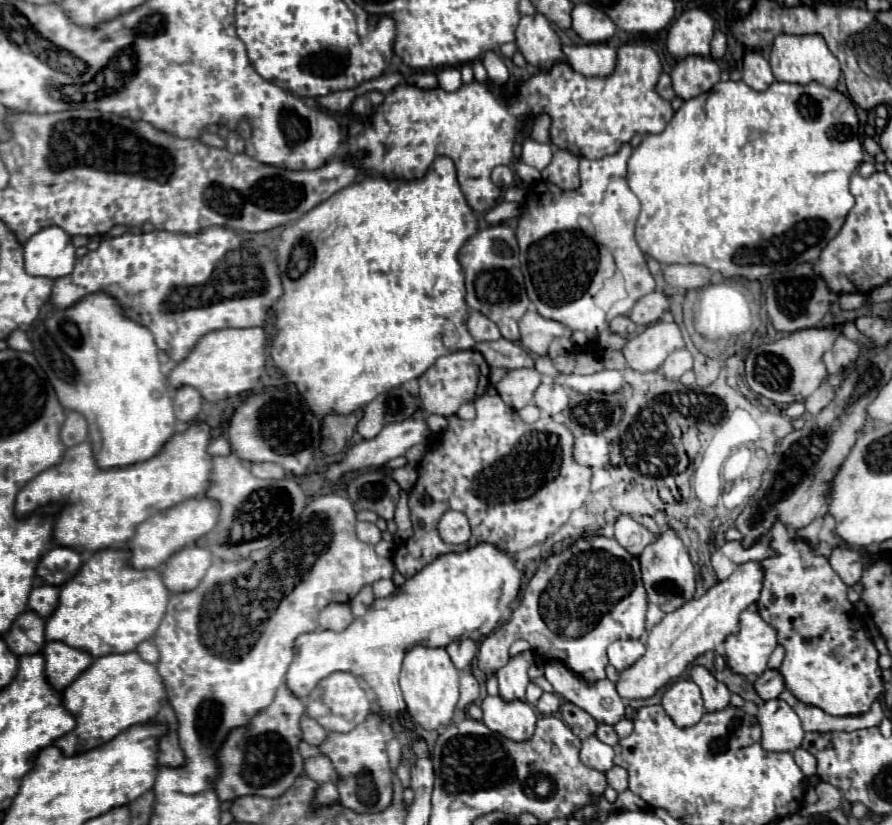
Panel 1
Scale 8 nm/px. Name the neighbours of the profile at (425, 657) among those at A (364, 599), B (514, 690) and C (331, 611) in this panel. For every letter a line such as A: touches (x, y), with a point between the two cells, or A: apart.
A: apart
B: apart
C: apart

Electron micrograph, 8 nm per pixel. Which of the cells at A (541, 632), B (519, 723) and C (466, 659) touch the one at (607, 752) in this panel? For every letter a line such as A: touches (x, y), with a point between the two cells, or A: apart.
A: apart
B: apart
C: apart

